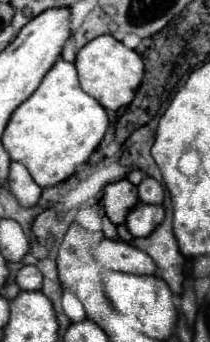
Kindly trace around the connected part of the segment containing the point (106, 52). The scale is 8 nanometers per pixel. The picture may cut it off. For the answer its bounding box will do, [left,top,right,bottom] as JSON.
[76,34,144,112]

